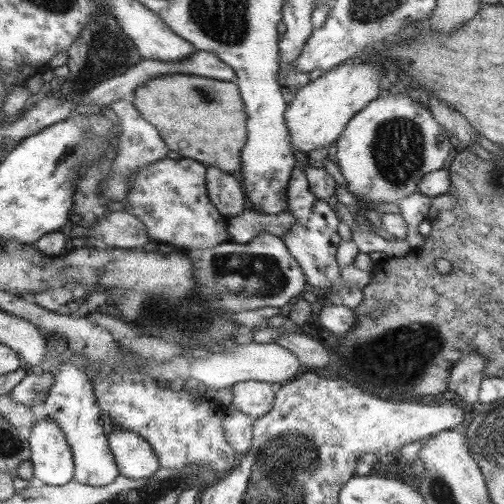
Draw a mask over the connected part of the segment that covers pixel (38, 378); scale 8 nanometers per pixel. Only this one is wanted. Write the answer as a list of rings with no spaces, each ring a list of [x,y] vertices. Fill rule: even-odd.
[[[28,370],[27,373],[11,389],[9,395],[15,402],[31,408],[41,404],[47,389],[52,385],[53,377],[48,372]]]

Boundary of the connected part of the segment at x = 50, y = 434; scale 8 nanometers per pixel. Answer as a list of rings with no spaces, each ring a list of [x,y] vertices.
[[[49,417],[38,418],[28,437],[34,480],[45,486],[63,486],[72,480],[74,462],[63,431]]]

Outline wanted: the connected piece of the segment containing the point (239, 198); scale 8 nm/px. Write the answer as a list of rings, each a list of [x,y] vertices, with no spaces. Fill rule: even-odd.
[[[214,166],[206,167],[204,174],[206,193],[213,206],[226,219],[239,216],[247,208],[242,184],[229,173]]]

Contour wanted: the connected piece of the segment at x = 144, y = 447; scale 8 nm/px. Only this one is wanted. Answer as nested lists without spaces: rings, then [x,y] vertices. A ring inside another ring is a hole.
[[[112,430],[106,435],[118,474],[141,480],[151,476],[160,466],[148,442],[128,430]]]

